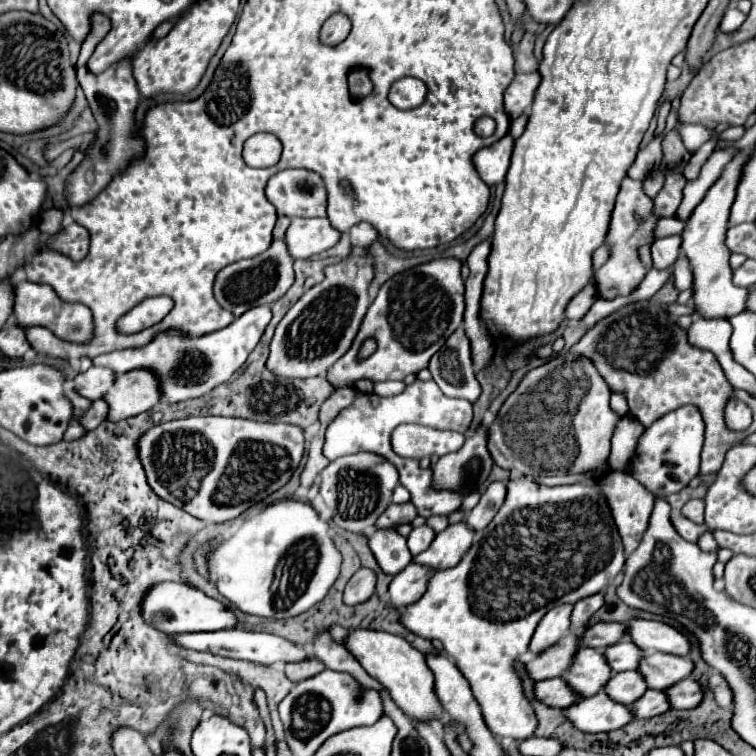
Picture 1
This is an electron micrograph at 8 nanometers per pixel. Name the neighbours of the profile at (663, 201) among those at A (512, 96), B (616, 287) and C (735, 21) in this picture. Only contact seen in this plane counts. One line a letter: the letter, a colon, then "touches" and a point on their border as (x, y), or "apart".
A: apart
B: touches (652, 209)
C: apart

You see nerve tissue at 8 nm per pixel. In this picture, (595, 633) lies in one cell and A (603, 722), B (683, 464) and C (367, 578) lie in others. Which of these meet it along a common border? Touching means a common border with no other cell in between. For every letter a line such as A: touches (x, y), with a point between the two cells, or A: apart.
A: apart
B: apart
C: apart

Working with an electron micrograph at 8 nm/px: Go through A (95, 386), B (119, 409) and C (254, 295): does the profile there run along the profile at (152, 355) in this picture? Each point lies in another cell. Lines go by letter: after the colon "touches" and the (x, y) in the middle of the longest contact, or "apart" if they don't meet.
A: touches (106, 367)
B: touches (152, 370)
C: touches (252, 307)

